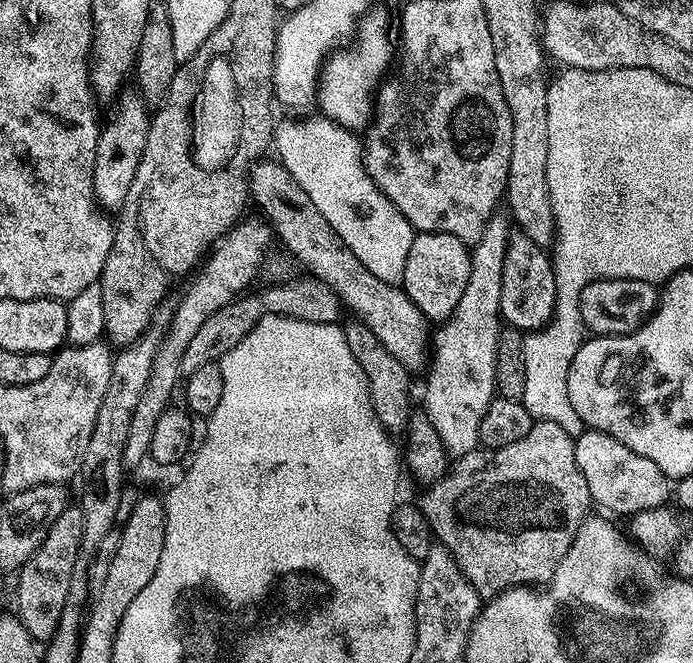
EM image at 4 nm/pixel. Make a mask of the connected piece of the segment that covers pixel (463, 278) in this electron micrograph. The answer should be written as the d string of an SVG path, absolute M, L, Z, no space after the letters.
M416 232L410 242L410 254L406 254L406 270L402 287L404 293L422 310L429 322L443 322L454 314L462 294L466 294L466 282L470 282L472 254L469 245L454 238L454 234L441 232Z

